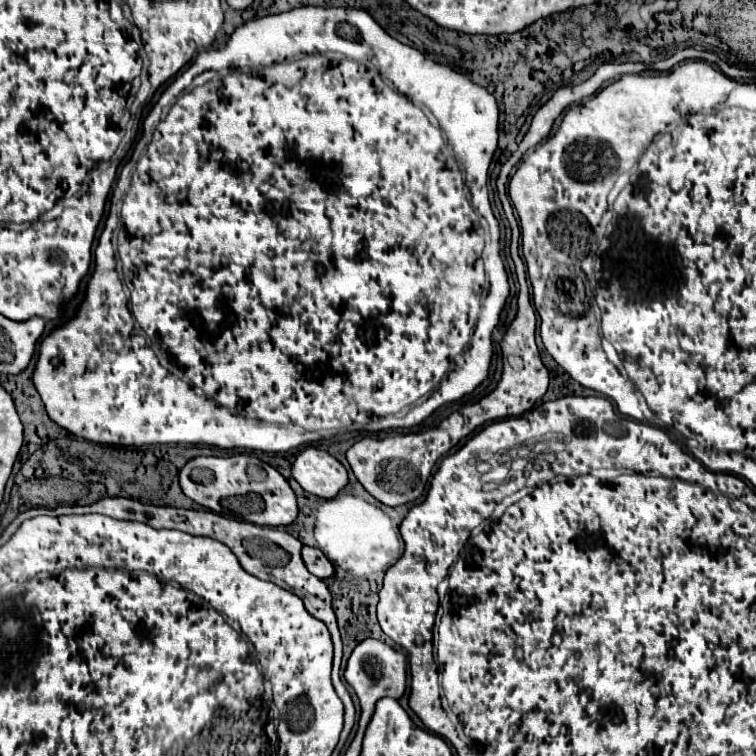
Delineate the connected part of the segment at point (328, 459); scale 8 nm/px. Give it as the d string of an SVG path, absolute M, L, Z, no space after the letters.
M308 447L292 463L292 477L300 487L316 497L332 499L348 483L348 473L332 455L322 449Z

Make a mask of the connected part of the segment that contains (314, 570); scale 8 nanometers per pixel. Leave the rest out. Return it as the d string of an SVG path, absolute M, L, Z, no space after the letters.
M304 545L304 547L302 547L302 561L304 561L306 569L308 569L312 575L316 575L318 579L328 579L328 577L334 575L334 565L332 565L332 563L326 559L326 555L324 555L320 549L316 549L316 547Z

